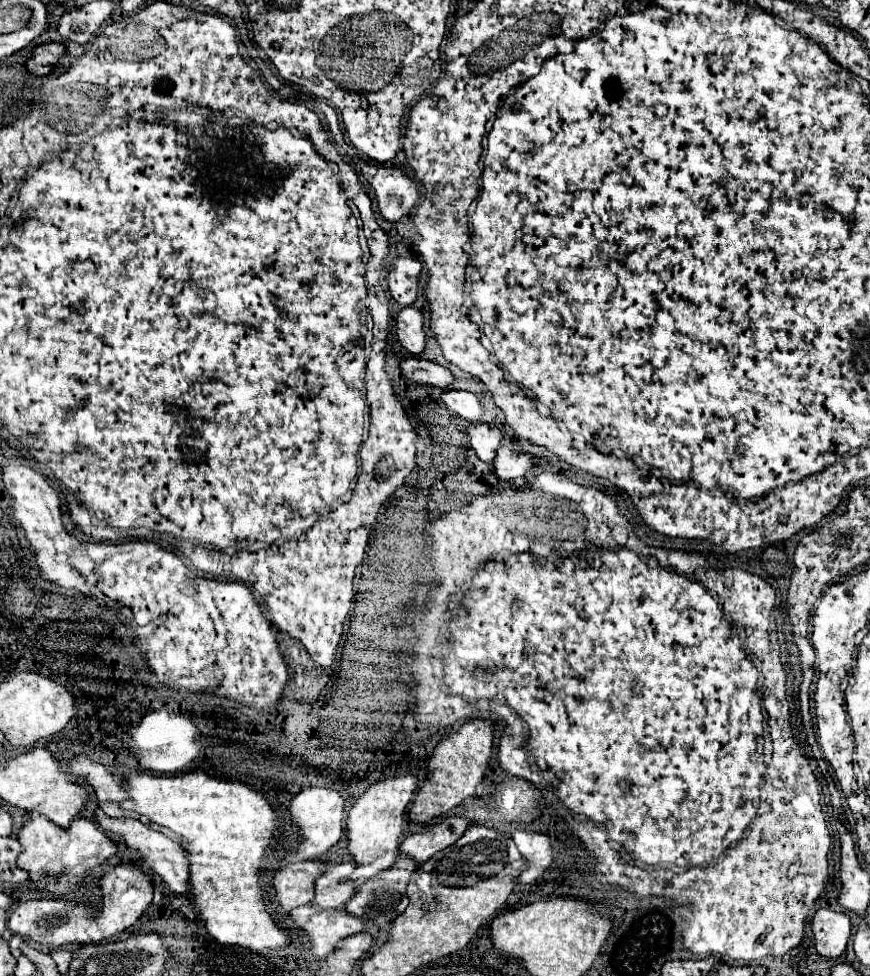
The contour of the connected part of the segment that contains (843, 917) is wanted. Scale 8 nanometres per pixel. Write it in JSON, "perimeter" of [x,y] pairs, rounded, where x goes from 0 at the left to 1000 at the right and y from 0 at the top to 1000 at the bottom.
{"perimeter":[[[941,931],[932,942],[937,970],[946,981],[964,981],[978,960],[978,940],[967,933]]]}

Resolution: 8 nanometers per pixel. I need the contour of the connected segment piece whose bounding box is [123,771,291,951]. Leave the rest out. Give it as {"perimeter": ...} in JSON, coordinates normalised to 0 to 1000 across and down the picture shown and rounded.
{"perimeter":[[[233,790],[201,796],[151,792],[144,802],[148,819],[141,821],[141,827],[146,831],[157,831],[176,843],[194,845],[197,851],[215,860],[220,917],[244,963],[257,970],[272,969],[287,974],[321,972],[334,966],[334,952],[316,946],[305,931],[298,909],[298,884],[305,872],[318,864],[318,833],[300,813],[280,802],[245,798]]]}

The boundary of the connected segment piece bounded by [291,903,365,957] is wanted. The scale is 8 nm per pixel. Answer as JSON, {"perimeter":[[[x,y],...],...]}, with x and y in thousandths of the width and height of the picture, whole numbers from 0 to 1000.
{"perimeter":[[[355,925],[334,933],[334,940],[339,950],[353,954],[362,981],[376,981],[394,960],[420,954],[420,944],[397,931],[367,931]]]}

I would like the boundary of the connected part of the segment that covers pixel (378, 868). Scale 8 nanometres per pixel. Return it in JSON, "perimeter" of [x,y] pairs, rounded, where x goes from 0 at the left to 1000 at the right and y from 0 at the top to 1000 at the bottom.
{"perimeter":[[[475,792],[461,794],[461,796],[449,796],[449,798],[438,798],[429,802],[403,827],[399,835],[399,849],[401,849],[401,872],[413,886],[406,892],[406,901],[420,903],[443,890],[447,890],[459,874],[459,866],[466,858],[466,829],[472,823],[477,810],[479,810],[482,798]]]}

